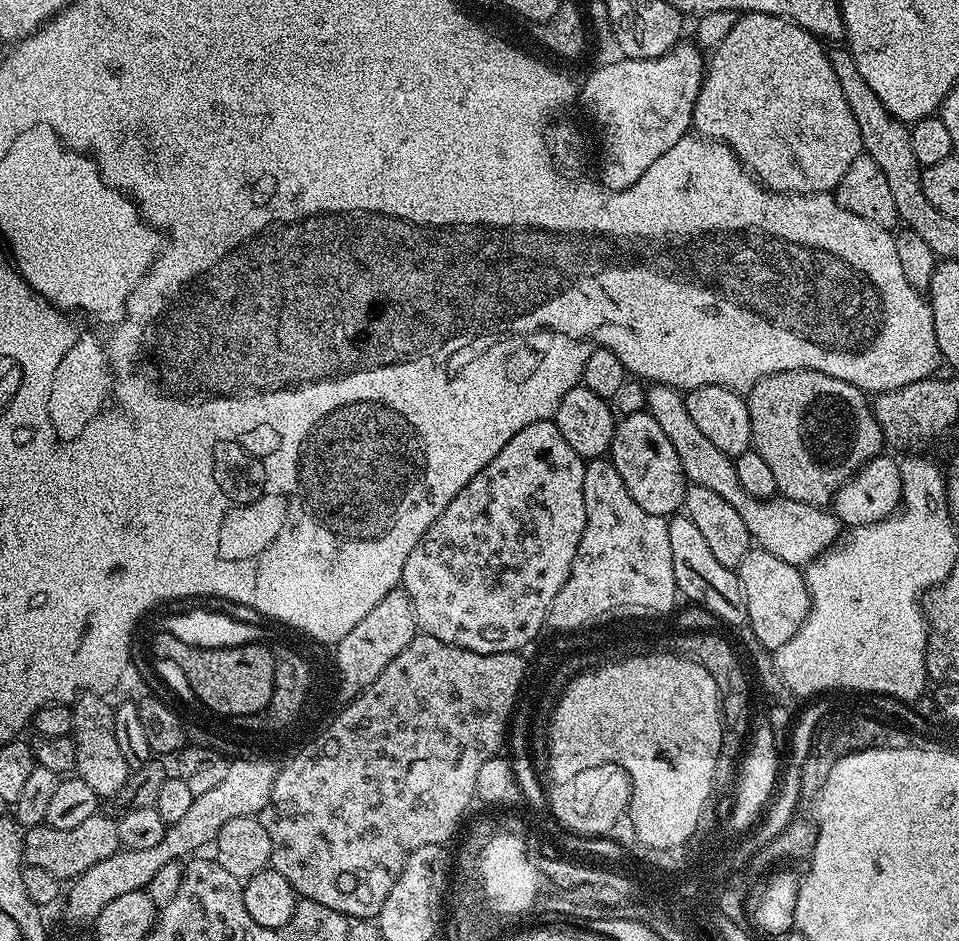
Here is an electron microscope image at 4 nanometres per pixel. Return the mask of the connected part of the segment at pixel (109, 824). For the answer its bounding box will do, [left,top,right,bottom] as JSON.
[23,814,121,882]

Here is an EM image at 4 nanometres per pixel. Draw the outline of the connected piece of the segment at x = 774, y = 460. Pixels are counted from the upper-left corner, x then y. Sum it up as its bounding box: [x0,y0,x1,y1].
[746,368,885,506]

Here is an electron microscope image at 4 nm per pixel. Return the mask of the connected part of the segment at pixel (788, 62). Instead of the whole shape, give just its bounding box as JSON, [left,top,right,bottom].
[692,12,862,194]

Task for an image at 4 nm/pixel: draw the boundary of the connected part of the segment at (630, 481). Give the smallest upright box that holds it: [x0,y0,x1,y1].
[610,410,686,518]

